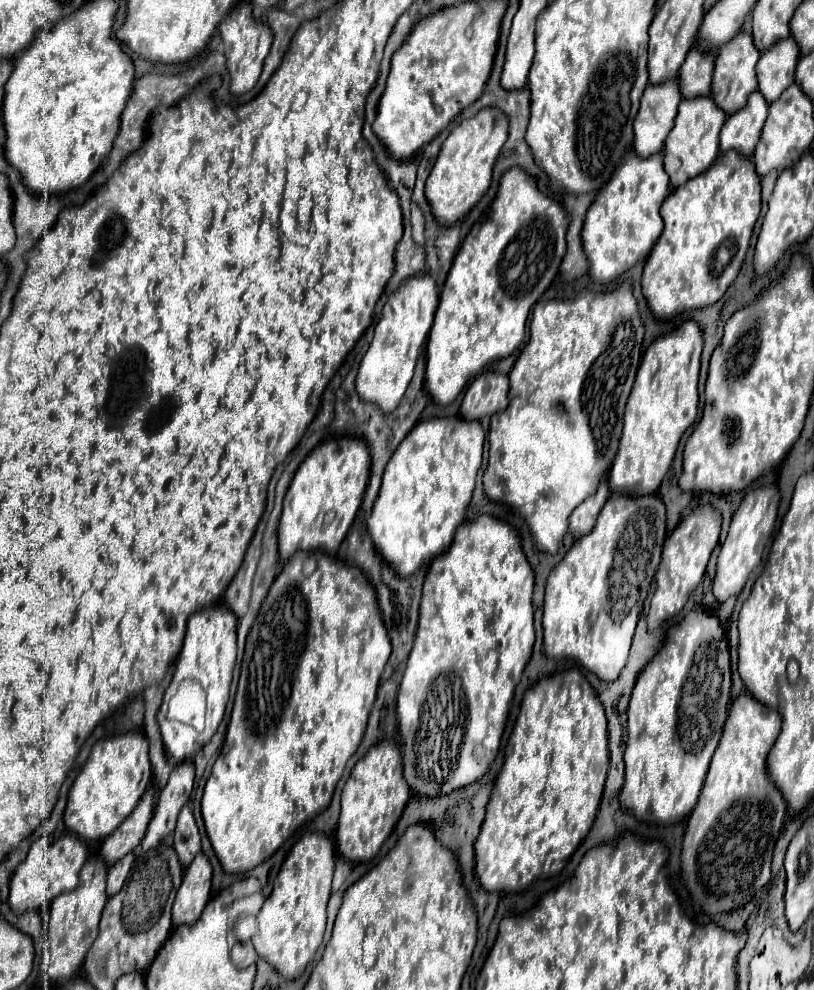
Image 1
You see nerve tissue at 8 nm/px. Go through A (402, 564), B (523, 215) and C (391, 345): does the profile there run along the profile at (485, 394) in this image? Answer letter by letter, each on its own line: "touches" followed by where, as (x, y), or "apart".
A: touches (469, 419)
B: touches (475, 376)
C: apart

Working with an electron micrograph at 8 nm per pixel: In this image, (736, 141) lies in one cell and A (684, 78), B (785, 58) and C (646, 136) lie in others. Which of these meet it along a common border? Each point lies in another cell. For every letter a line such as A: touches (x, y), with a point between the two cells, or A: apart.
A: apart
B: touches (763, 95)
C: apart

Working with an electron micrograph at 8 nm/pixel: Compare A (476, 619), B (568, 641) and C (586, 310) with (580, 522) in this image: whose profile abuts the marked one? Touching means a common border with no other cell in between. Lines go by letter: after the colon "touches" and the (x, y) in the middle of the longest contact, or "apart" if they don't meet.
A: apart
B: touches (596, 519)
C: touches (583, 500)

